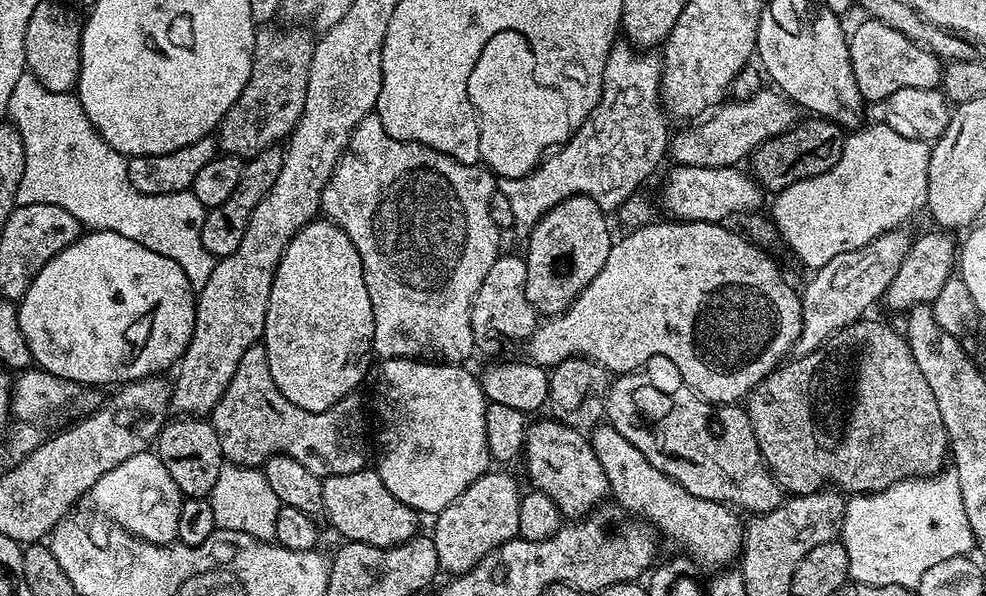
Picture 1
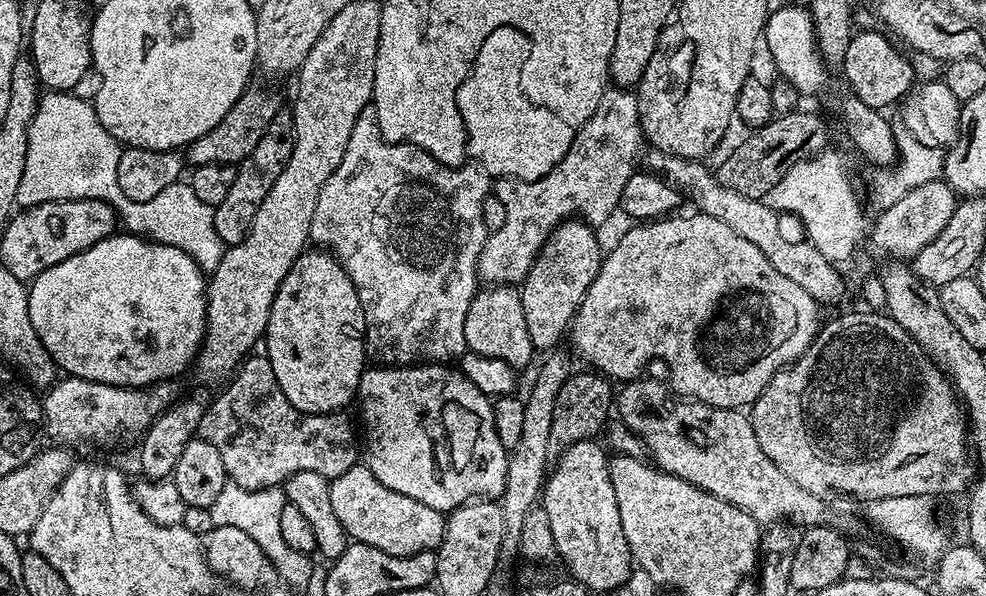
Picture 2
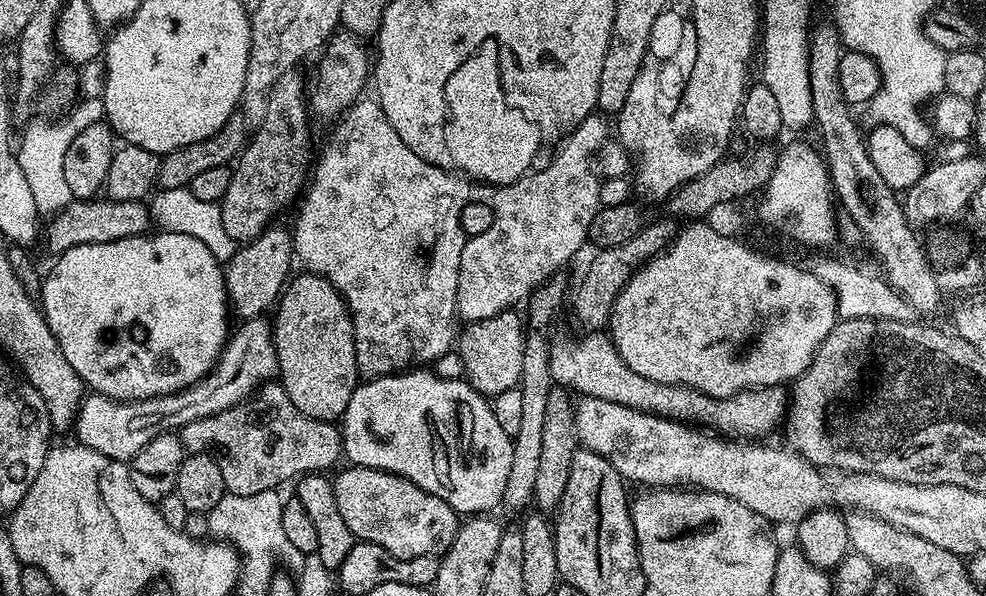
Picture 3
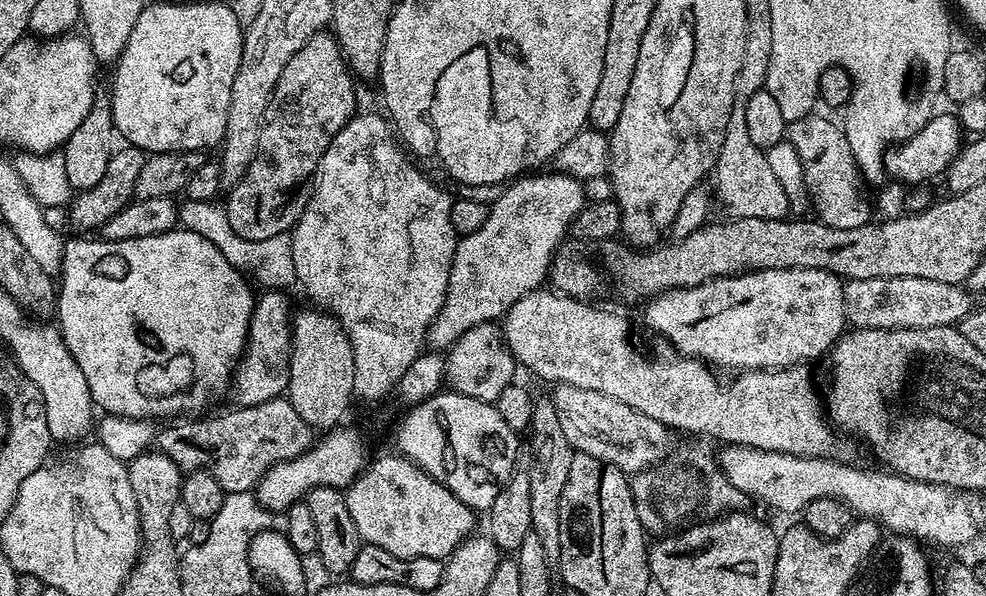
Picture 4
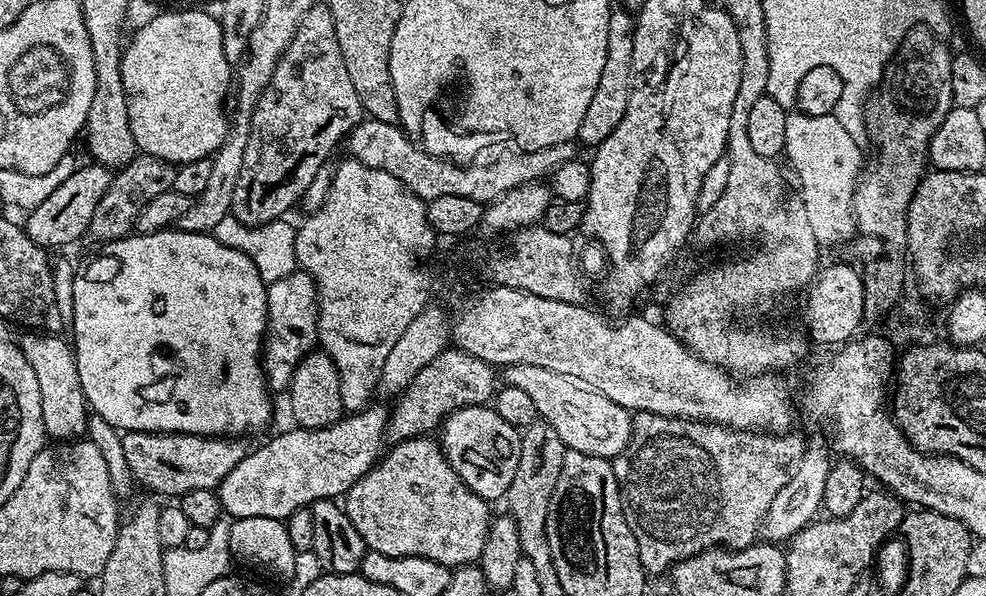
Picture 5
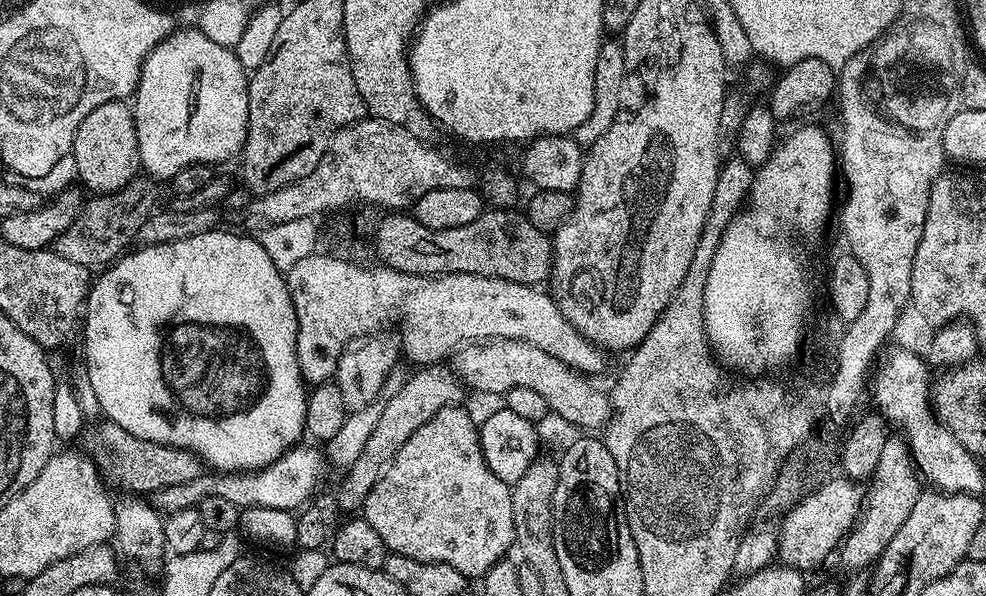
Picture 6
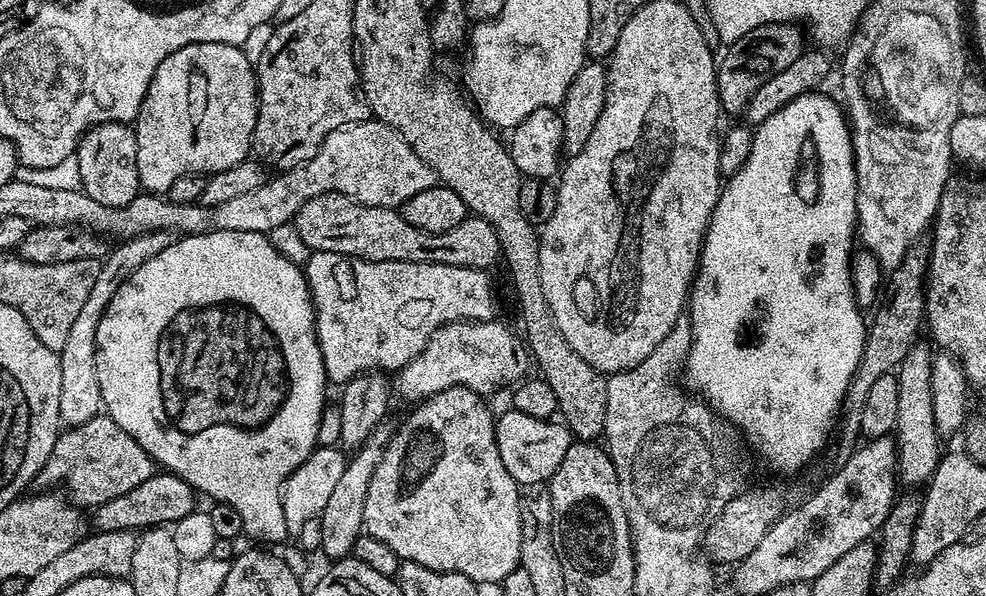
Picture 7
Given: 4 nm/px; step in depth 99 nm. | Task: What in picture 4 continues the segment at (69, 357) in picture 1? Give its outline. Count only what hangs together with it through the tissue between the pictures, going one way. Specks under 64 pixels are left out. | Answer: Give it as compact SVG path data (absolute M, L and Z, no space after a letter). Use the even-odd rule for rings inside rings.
M173 230L154 234L146 238L130 238L129 240L68 240L64 246L64 264L60 267L58 277L58 295L56 298L55 315L60 316L58 327L64 336L70 354L74 354L74 362L82 366L82 374L86 374L86 386L90 386L93 405L103 410L109 416L129 416L130 418L180 418L185 414L200 414L204 407L215 396L229 391L236 365L244 353L244 344L248 341L248 327L252 321L254 295L252 288L247 284L245 273L239 268L230 266L218 246L206 242L193 232Z

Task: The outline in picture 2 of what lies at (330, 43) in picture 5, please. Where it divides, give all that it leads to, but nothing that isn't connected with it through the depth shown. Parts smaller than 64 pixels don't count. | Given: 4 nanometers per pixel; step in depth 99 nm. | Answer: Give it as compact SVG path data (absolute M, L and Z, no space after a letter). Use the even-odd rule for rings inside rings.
M291 111L277 112L274 122L270 122L268 132L262 138L262 142L258 142L258 146L254 146L254 150L250 150L248 157L237 167L234 186L226 193L225 200L215 208L212 214L214 230L226 246L242 242L242 238L248 232L250 222L254 222L254 214L258 214L258 206L262 202L262 198L266 198L266 194L270 194L270 186L274 186L274 178L278 178L278 174L282 174L282 166L286 166L286 162L290 162L292 142L291 139L285 137L291 133L291 130Z

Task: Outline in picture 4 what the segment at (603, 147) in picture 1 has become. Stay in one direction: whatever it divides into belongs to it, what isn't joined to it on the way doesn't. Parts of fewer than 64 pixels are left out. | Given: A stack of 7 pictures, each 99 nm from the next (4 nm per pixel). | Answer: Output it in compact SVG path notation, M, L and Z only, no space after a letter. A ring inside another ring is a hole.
M549 170L541 176L521 175L501 191L500 197L488 209L486 222L474 234L457 239L454 262L450 266L450 282L446 286L446 302L434 322L428 327L427 345L435 351L447 350L474 326L496 322L526 294L537 291L549 279L556 251L565 243L576 215L584 209L584 185L572 176Z

